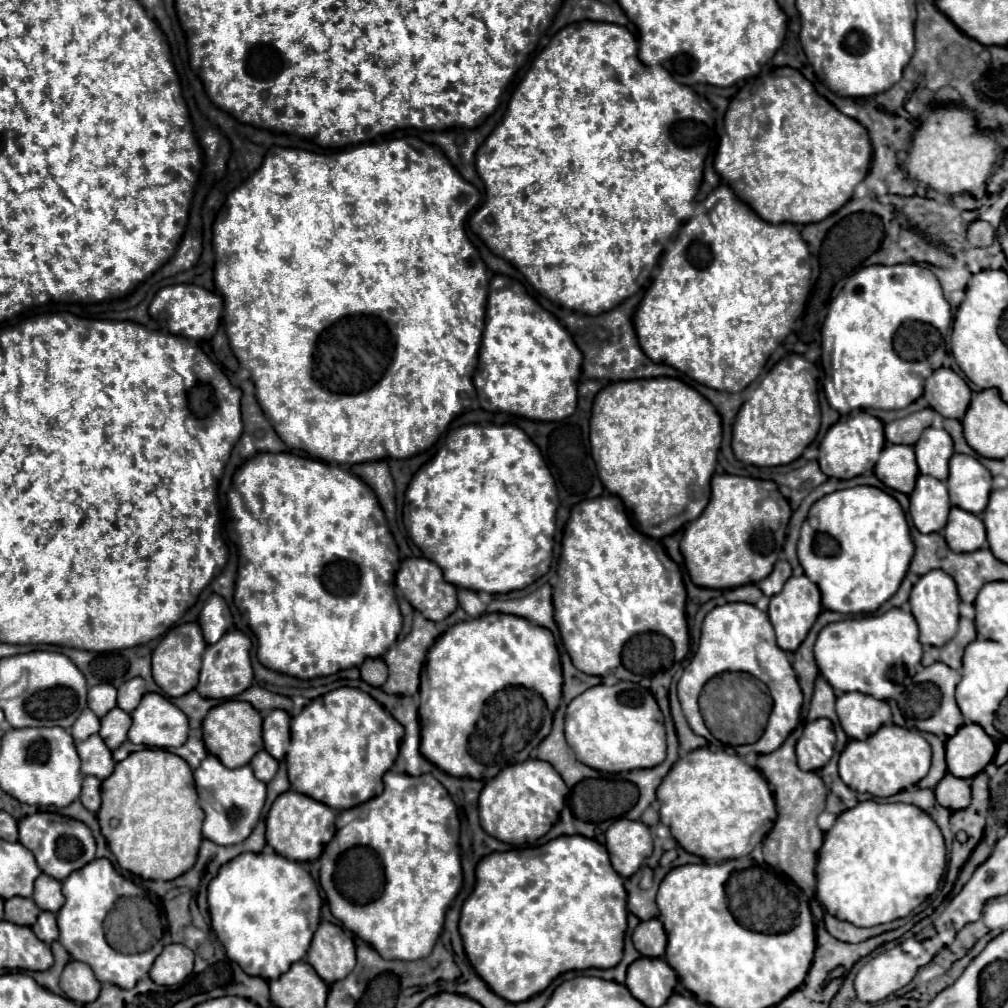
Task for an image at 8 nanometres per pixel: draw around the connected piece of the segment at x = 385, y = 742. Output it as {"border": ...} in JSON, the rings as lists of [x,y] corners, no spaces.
{"border":[[[337,688],[311,700],[291,718],[291,746],[285,756],[291,786],[335,810],[359,806],[383,792],[383,774],[393,766],[405,730],[359,688]]]}

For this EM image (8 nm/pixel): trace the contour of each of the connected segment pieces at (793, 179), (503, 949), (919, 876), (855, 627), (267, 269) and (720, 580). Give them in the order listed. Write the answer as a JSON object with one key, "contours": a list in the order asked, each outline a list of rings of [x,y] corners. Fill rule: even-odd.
{"contours":[[[[782,67],[748,81],[731,98],[724,117],[724,134],[713,164],[719,176],[729,182],[733,192],[745,200],[745,204],[753,208],[755,202],[755,212],[763,220],[771,224],[809,224],[825,220],[853,196],[855,186],[869,170],[869,156],[871,142],[867,130],[857,120],[841,114],[831,102],[818,94],[801,72]]],[[[559,836],[543,846],[537,848],[515,848],[507,852],[493,852],[479,860],[475,868],[475,888],[469,894],[469,898],[463,902],[461,908],[461,920],[459,920],[459,932],[463,934],[463,944],[467,958],[475,972],[487,982],[487,986],[507,1002],[523,1002],[533,998],[535,994],[543,992],[553,978],[557,978],[563,972],[569,970],[587,970],[587,968],[613,968],[619,964],[623,956],[623,938],[627,930],[627,892],[623,888],[623,878],[613,870],[609,862],[609,854],[605,852],[605,846],[597,840],[585,838],[585,836]]],[[[865,800],[839,814],[833,828],[825,832],[825,842],[819,850],[819,862],[815,868],[817,900],[831,916],[851,922],[853,926],[877,926],[905,918],[937,890],[947,866],[945,858],[947,848],[941,830],[929,820],[929,816],[925,816],[925,812],[921,812],[921,808],[913,808],[913,804],[905,802],[879,804],[875,800]]],[[[903,608],[827,624],[821,628],[813,650],[821,676],[833,684],[835,692],[861,692],[877,700],[885,700],[885,686],[891,680],[889,670],[893,666],[905,666],[909,676],[901,674],[901,668],[897,668],[899,674],[895,676],[897,684],[903,684],[907,678],[915,676],[923,658],[917,622],[913,614]]],[[[413,136],[381,144],[359,144],[333,154],[273,146],[263,166],[227,196],[213,224],[215,290],[225,300],[225,326],[229,342],[233,340],[231,348],[239,364],[251,372],[257,400],[287,446],[337,464],[409,458],[431,448],[445,426],[469,406],[475,396],[473,372],[477,368],[489,292],[487,266],[465,234],[465,218],[477,202],[477,188],[463,180],[445,154]]],[[[715,474],[707,508],[697,520],[687,524],[681,538],[681,552],[691,580],[701,588],[737,588],[763,580],[783,550],[789,518],[789,502],[775,482]],[[781,524],[783,534],[777,536],[775,532],[781,530]]]]}

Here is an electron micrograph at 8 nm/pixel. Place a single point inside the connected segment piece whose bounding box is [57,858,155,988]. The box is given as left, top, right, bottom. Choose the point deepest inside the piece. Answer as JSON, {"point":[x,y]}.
{"point":[90,892]}

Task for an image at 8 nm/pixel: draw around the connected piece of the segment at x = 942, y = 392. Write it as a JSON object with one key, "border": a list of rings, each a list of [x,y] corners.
{"border":[[[939,368],[925,380],[925,400],[943,418],[961,420],[969,408],[971,390],[951,368]]]}

